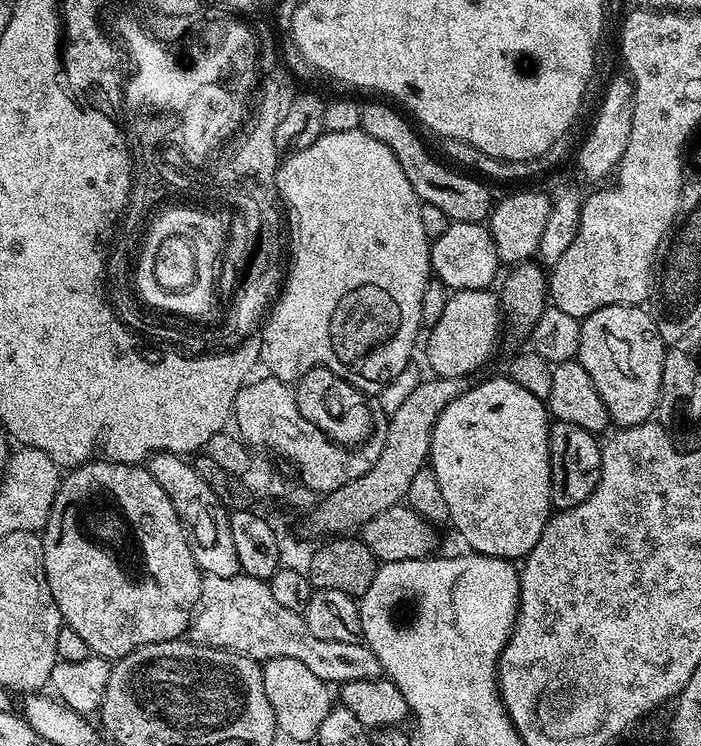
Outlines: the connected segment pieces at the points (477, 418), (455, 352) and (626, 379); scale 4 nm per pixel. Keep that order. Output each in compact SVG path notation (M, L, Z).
M500 374L497 380L484 380L481 384L473 383L436 420L434 434L432 435L432 450L430 453L430 467L432 473L438 478L438 486L442 486L442 498L446 498L448 519L451 527L460 531L460 536L469 545L471 551L481 556L497 556L503 560L513 562L523 561L524 557L534 550L538 538L542 538L542 530L546 526L550 513L553 511L552 495L550 494L550 450L548 449L548 430L550 427L550 413L545 401L534 398L530 390L518 386L518 382L508 379L507 375Z
M479 288L478 290L462 290L452 292L446 302L446 310L442 310L442 318L434 322L428 329L428 364L435 375L446 378L459 376L471 377L492 356L496 343L500 340L500 324L502 328L502 313L500 297L495 291Z
M635 304L602 306L580 320L576 359L590 374L594 390L608 411L609 421L617 429L638 426L653 419L660 402L662 362L666 345L658 334L651 315Z

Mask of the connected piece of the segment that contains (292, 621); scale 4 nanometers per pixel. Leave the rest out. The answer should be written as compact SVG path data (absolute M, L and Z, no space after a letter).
M239 575L230 578L204 576L200 581L200 602L190 625L190 639L194 644L205 644L211 648L221 648L249 656L252 660L267 662L274 658L298 658L318 678L322 678L330 686L349 684L358 680L379 680L382 669L374 650L370 650L363 642L326 642L326 638L318 638L310 634L310 626L303 615L294 610L286 610L270 594L267 580L259 580L253 576Z

